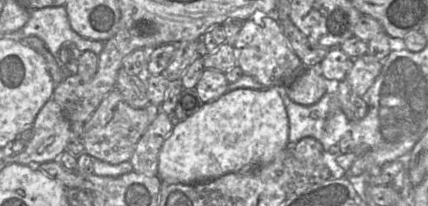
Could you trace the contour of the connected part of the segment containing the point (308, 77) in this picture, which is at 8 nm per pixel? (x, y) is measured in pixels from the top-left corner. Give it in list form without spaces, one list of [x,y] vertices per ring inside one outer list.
[[[305,68],[286,90],[295,103],[310,106],[327,92],[327,80],[317,68]]]

